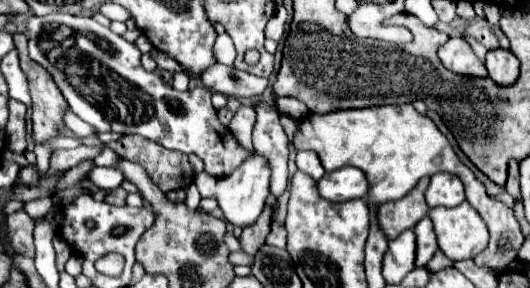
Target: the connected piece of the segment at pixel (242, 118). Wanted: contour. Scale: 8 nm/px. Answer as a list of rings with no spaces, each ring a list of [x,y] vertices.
[[[241,106],[237,110],[237,114],[233,116],[229,130],[231,134],[235,134],[235,140],[239,142],[239,146],[243,146],[247,152],[253,152],[253,144],[251,144],[251,130],[253,124],[257,120],[257,114],[251,106]]]

